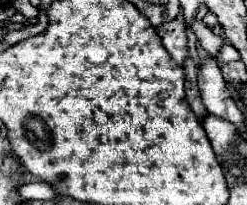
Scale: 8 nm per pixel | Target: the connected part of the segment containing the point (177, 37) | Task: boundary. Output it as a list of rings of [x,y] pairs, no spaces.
[[[170,20],[170,22],[162,22],[158,28],[156,28],[158,36],[162,38],[162,44],[164,48],[168,50],[168,54],[178,62],[182,64],[188,56],[188,46],[186,46],[186,22],[184,20]]]

